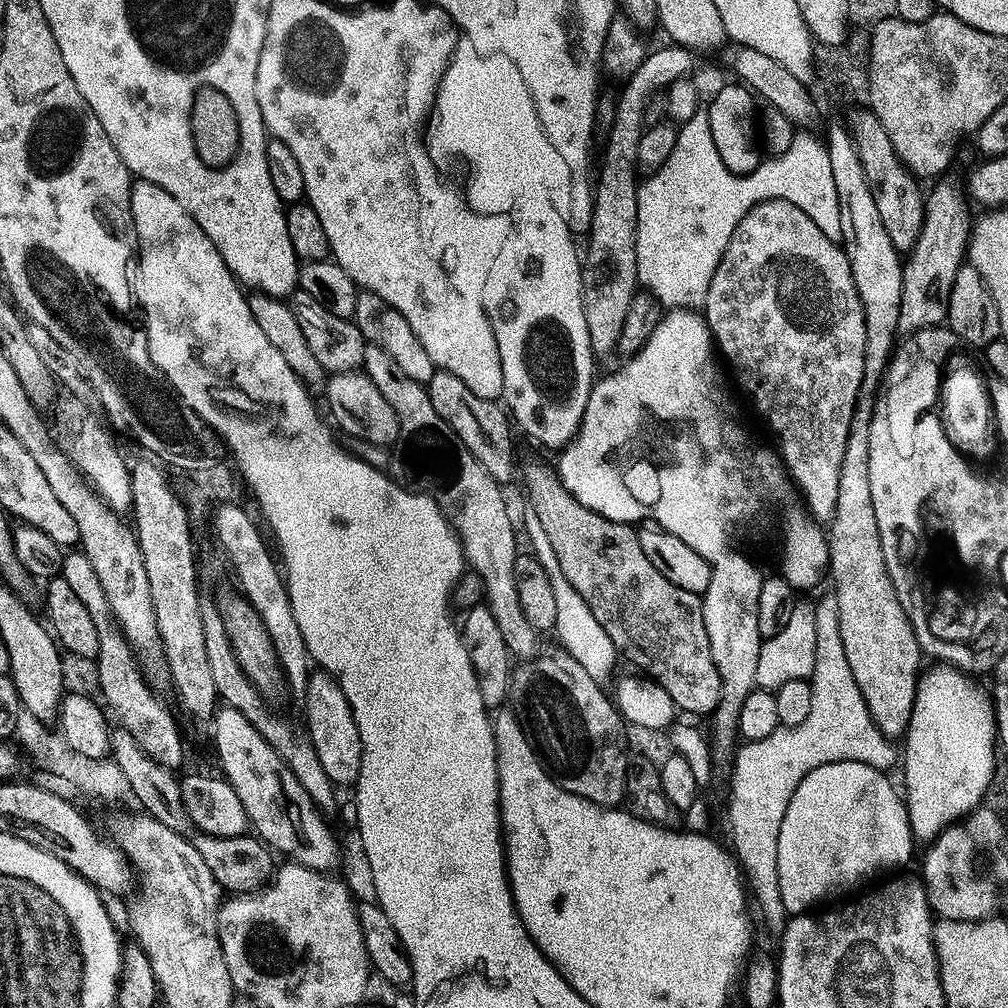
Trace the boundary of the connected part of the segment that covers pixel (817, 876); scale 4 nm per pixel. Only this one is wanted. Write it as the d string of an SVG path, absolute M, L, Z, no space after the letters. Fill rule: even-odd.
M847 760L846 762L830 762L829 764L823 764L822 766L818 766L814 770L810 770L805 776L802 778L802 782L798 782L798 786L794 790L793 797L790 798L789 806L786 807L785 817L781 819L781 830L778 831L778 890L782 894L782 906L784 907L785 913L788 914L808 914L813 911L817 906L824 906L827 905L829 902L836 902L839 901L841 898L847 897L849 894L847 892L852 892L855 888L860 888L863 886L864 883L867 882L871 876L876 876L879 872L888 872L891 868L896 868L899 864L904 864L907 862L908 859L912 856L912 844L914 845L914 837L912 835L912 827L910 826L910 822L908 821L908 806L907 803L898 791L897 785L896 788L894 785L891 784L890 781L887 780L885 773L881 771L879 768L871 768L870 766L866 766L862 762L850 762Z

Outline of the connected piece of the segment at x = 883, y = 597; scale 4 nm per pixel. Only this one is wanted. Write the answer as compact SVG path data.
M843 123L832 124L828 128L828 174L831 187L836 187L836 208L840 211L840 236L844 253L848 255L850 270L854 278L854 286L858 290L858 298L862 302L864 321L866 322L866 358L862 370L862 384L858 390L856 409L852 414L850 432L846 438L846 446L840 463L838 478L837 502L832 511L832 519L826 524L826 543L828 545L828 568L832 572L834 595L838 602L838 622L842 630L842 647L846 650L846 662L850 662L850 671L854 673L854 682L858 682L858 690L862 690L862 698L870 710L870 718L880 733L889 738L903 737L908 730L910 714L914 710L916 682L921 675L920 650L922 644L916 640L915 632L909 621L904 617L902 606L895 597L895 590L887 574L887 566L883 560L883 552L879 542L879 532L874 518L874 510L870 502L870 484L868 482L868 459L870 458L870 422L875 409L876 394L880 389L884 372L888 368L889 359L894 351L894 338L898 333L898 306L902 298L902 278L904 270L899 253L890 242L878 218L878 206L874 206L874 194L870 194L870 186L866 182L864 167L856 149L856 141L851 131Z

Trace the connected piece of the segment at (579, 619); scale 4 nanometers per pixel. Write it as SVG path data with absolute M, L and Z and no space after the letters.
M532 514L524 520L524 532L528 535L528 544L531 555L536 557L538 562L544 564L546 574L550 578L550 586L554 586L554 599L558 618L554 635L557 636L559 647L563 651L569 652L574 658L574 662L578 662L578 666L582 666L582 670L586 670L586 674L590 674L598 682L604 682L604 679L612 672L612 667L618 661L618 653L614 642L610 642L610 634L606 634L606 630L602 630L602 626L598 626L598 618L594 618L594 614L590 614L590 606L586 606L586 602L578 590L574 590L574 586L570 586L570 582L566 582L566 574L562 574L562 570L558 566L558 554L554 554L554 546L550 546L550 538L546 538L546 530L542 530L542 522L539 515Z

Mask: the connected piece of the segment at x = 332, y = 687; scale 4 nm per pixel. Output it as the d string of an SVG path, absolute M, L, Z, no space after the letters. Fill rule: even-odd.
M323 670L313 671L309 675L302 699L304 699L304 720L308 723L306 735L318 754L318 762L322 762L322 770L326 770L326 778L330 778L334 786L355 785L360 769L360 735L348 700L345 699L335 680Z

